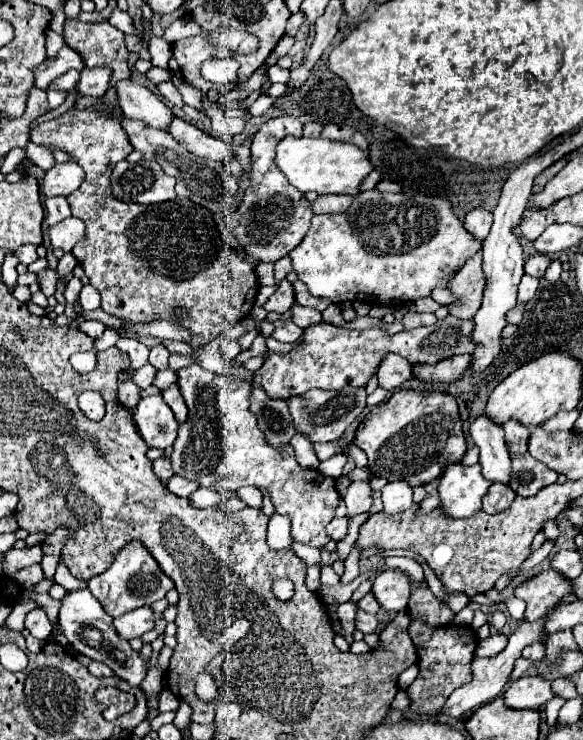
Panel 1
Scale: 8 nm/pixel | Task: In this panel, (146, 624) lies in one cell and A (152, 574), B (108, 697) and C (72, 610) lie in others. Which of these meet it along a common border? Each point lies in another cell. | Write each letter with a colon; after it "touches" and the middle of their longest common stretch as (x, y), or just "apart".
A: touches (130, 611)
B: apart
C: touches (116, 632)

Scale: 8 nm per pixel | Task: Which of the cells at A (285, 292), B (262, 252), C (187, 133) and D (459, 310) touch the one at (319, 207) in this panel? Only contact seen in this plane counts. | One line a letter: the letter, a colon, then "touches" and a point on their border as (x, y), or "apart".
A: apart
B: touches (312, 208)
C: apart
D: apart

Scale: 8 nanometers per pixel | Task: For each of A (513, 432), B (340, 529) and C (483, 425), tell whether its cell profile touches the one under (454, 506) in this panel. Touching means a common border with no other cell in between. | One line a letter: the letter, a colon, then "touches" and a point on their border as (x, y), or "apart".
A: apart
B: apart
C: touches (482, 474)

